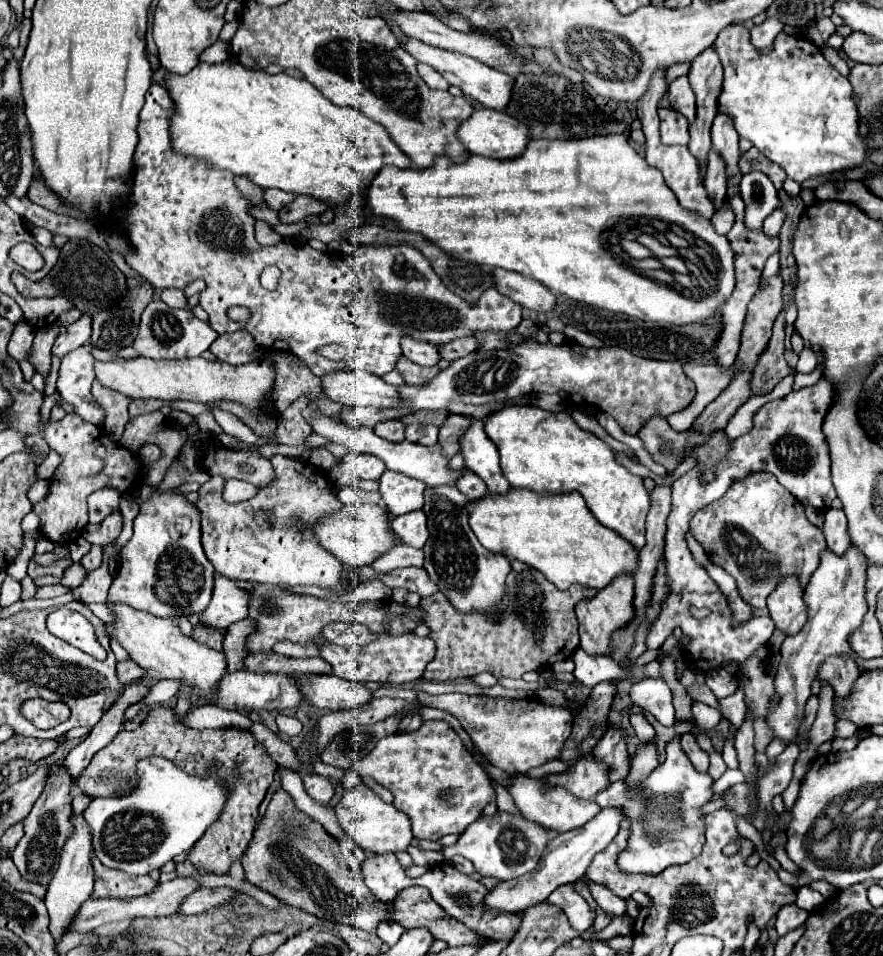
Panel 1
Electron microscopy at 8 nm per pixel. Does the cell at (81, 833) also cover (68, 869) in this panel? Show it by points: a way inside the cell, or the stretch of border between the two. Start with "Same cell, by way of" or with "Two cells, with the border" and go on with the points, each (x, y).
Same cell, by way of (67, 863)

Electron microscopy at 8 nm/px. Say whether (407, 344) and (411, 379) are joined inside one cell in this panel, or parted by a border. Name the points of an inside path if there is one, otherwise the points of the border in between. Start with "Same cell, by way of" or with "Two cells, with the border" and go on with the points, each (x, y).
Two cells, with the border (403, 356), (407, 357), (410, 361), (412, 361), (412, 363), (415, 363), (416, 365), (421, 365), (425, 368), (432, 368), (438, 366)

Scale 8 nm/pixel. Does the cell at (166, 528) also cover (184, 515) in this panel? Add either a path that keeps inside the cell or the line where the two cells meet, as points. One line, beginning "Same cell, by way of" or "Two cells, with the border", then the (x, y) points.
Same cell, by way of (169, 510)

